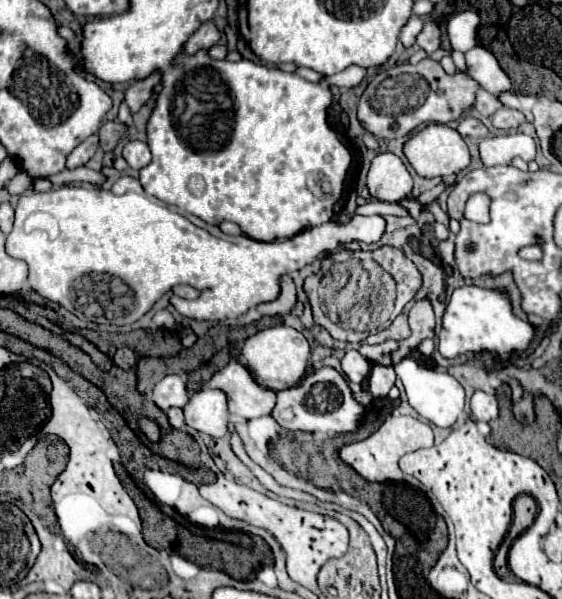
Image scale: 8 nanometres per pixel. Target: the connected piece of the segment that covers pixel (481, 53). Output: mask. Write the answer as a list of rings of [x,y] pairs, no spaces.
[[[475,45],[465,53],[467,73],[489,93],[499,95],[503,91],[511,91],[511,81],[505,71],[499,67],[495,55],[481,45]]]

